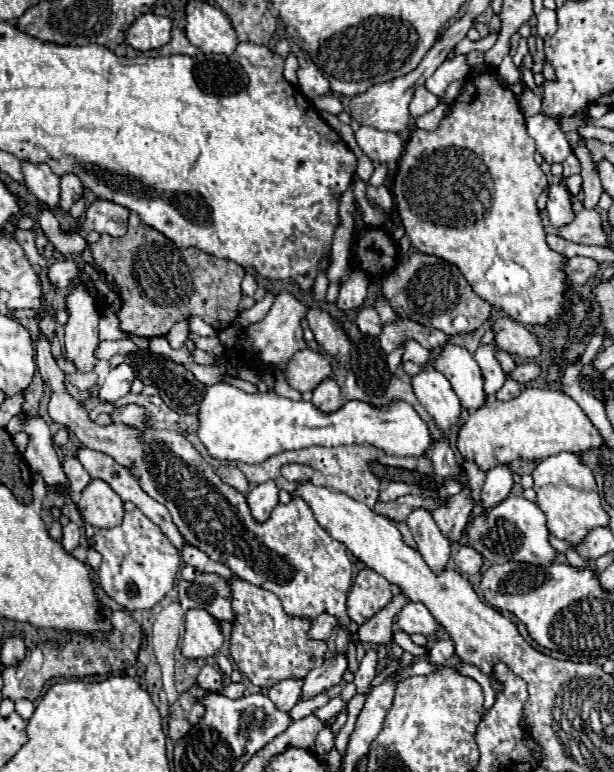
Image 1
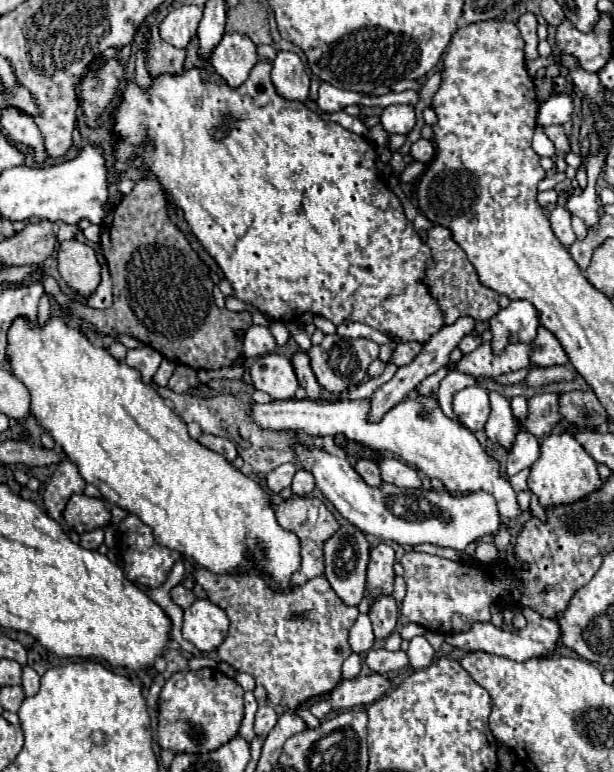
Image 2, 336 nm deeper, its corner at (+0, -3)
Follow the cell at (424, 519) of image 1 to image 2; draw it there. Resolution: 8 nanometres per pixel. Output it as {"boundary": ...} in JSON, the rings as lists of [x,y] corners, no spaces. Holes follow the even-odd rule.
{"boundary":[[[396,458],[380,460],[378,468],[380,468],[384,482],[390,482],[390,484],[396,484],[402,488],[422,488],[422,482],[420,482],[416,470]]]}

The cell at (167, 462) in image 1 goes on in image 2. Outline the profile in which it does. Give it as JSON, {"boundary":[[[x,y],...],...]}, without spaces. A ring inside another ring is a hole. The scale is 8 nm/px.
{"boundary":[[[292,496],[290,500],[284,500],[276,506],[276,516],[278,516],[278,524],[282,528],[288,528],[292,532],[296,532],[296,536],[300,538],[302,544],[302,566],[296,572],[296,576],[292,576],[292,586],[300,586],[304,582],[308,582],[314,576],[324,574],[324,540],[328,540],[328,536],[332,536],[332,532],[336,532],[338,522],[332,516],[332,512],[326,508],[324,500],[320,498],[308,498],[308,496]]]}

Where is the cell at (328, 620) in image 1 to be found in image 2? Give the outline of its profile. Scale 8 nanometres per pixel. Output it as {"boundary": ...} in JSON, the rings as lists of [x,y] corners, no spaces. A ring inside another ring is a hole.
{"boundary":[[[342,524],[326,542],[324,542],[324,576],[328,578],[334,592],[344,600],[344,604],[360,604],[366,588],[366,566],[370,558],[370,544],[362,530],[354,524]]]}

